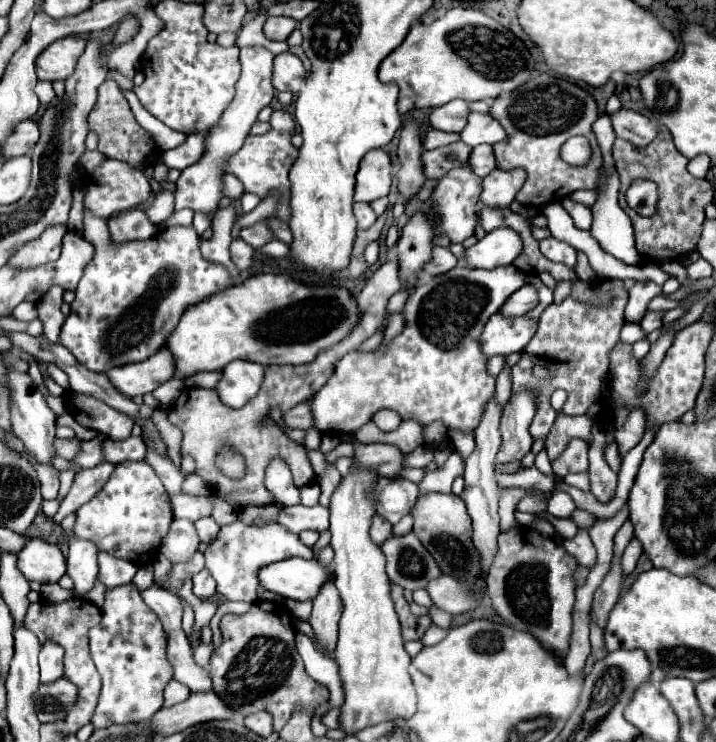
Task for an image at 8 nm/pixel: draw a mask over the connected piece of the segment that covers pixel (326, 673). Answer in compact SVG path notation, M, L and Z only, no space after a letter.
M296 634L296 648L298 654L302 656L304 664L306 664L306 672L320 684L328 686L330 690L330 708L336 708L336 704L344 702L344 690L342 690L342 682L338 676L338 666L334 660L330 660L328 656L324 656L322 652L316 650L314 642L306 636L306 634Z

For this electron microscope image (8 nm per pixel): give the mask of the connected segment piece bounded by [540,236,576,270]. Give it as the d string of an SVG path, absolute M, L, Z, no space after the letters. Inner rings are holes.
M550 236L550 238L546 238L546 240L540 242L540 250L542 250L542 254L548 260L562 262L568 268L574 270L574 266L576 266L576 250L570 244L564 244L564 242L560 242L560 240L556 240L556 238Z

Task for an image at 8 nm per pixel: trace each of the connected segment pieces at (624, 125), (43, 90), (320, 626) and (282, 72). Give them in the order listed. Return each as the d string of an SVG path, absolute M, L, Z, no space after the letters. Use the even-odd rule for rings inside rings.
M620 108L614 114L610 114L612 126L618 138L630 140L634 146L644 148L658 136L658 122L646 118L640 112Z
M39 80L34 90L36 90L36 94L38 94L38 99L43 105L49 104L55 96L52 83L48 81Z
M334 582L322 586L320 594L314 598L314 608L310 616L310 626L314 630L316 642L332 654L336 648L336 636L338 636L338 620L342 614L342 600L338 596L338 590Z
M290 52L278 54L274 58L274 80L272 80L272 84L278 92L288 90L292 94L298 94L304 80L306 80L306 70L304 70L300 58L296 58Z

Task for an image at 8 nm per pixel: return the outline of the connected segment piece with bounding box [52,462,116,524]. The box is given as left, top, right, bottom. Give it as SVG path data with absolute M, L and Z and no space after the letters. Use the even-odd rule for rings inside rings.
M100 462L100 464L94 466L94 468L88 468L88 470L78 472L76 478L74 478L72 488L70 488L70 492L68 492L68 496L62 500L58 512L54 514L52 520L54 520L56 524L60 524L64 516L76 512L84 502L88 502L98 490L102 490L102 486L106 484L106 480L110 478L110 474L112 474L114 468L116 468L116 466L110 464L110 462Z

